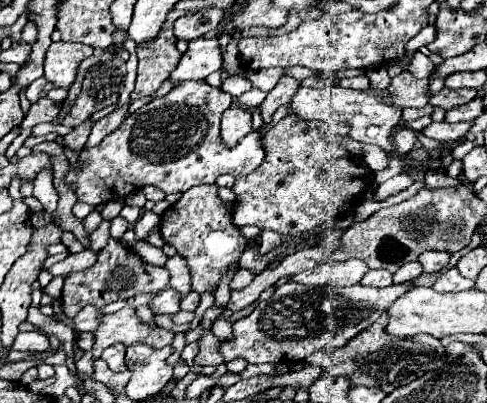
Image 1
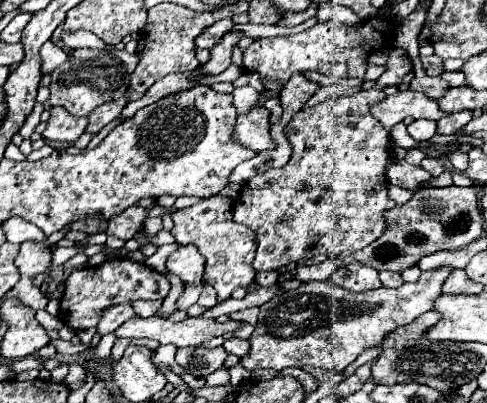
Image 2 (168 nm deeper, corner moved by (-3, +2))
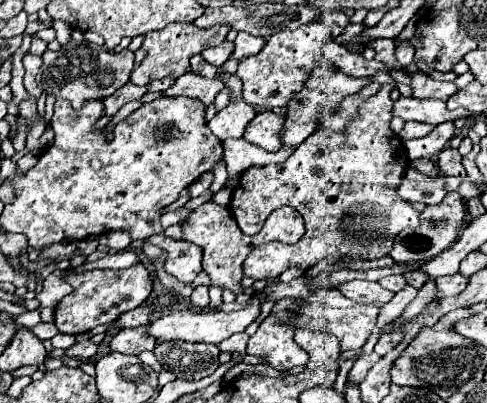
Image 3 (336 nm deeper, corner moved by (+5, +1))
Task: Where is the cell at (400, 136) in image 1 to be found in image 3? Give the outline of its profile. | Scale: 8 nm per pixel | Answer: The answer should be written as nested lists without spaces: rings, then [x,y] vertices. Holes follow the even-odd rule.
[[[406,122],[406,124],[404,124],[404,128],[400,130],[398,138],[400,138],[402,142],[408,142],[408,140],[412,140],[412,138],[422,138],[422,136],[426,136],[432,128],[434,128],[432,124],[422,124],[422,122]]]

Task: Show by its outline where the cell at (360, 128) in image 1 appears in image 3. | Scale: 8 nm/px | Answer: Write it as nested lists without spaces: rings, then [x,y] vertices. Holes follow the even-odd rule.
[[[400,96],[394,102],[392,116],[398,116],[402,120],[416,120],[416,122],[426,122],[432,126],[438,126],[440,122],[456,120],[456,118],[468,118],[468,110],[448,110],[442,100],[422,100],[414,96]]]

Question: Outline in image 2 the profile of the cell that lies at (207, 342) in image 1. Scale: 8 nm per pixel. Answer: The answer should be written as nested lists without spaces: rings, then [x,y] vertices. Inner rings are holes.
[[[184,347],[176,351],[176,363],[196,377],[208,377],[210,373],[214,373],[224,365],[226,357],[228,353],[224,351],[224,347],[216,347],[216,349]]]

